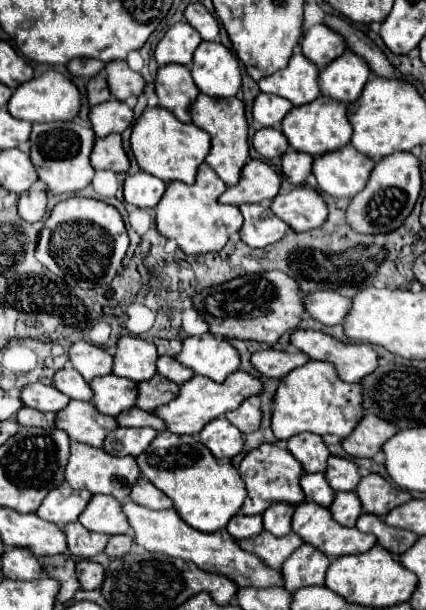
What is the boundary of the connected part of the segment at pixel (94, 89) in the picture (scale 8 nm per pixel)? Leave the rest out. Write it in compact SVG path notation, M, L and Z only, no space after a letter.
M101 71L97 77L89 79L89 83L85 85L87 89L87 103L93 107L93 105L99 105L103 101L107 101L111 97L109 89L107 89L107 83L105 83L105 73Z

